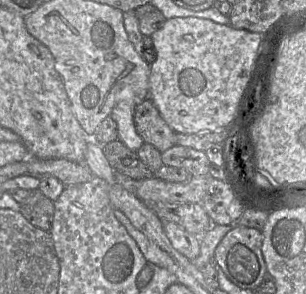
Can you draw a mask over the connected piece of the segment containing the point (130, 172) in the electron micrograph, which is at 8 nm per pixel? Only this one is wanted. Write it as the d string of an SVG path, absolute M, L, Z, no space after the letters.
M118 139L102 144L102 147L106 159L117 173L117 182L119 182L121 177L140 180L153 176L153 173L139 159L137 152L130 150Z

